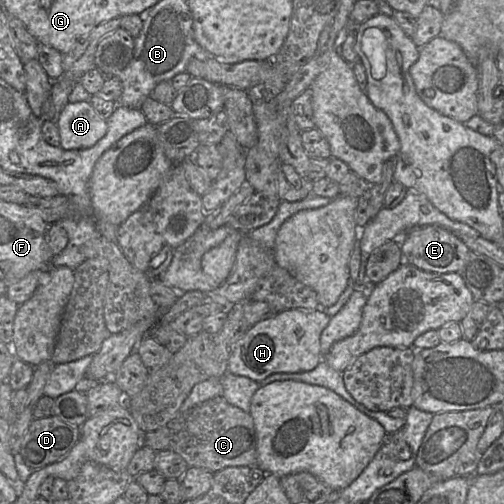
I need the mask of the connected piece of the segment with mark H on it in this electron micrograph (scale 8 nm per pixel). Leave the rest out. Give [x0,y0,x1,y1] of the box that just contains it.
[228,307,331,382]

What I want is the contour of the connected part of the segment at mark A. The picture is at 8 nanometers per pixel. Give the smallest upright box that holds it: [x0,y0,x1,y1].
[57,101,107,150]

